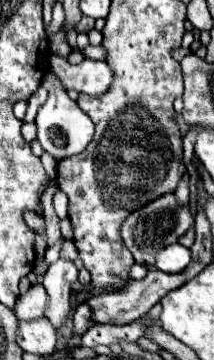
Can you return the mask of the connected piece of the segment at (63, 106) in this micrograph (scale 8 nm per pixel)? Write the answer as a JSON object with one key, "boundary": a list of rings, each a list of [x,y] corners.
{"boundary":[[[58,88],[50,90],[48,100],[40,106],[40,110],[36,114],[36,128],[38,128],[38,142],[56,160],[84,152],[84,148],[90,144],[90,140],[94,136],[92,120],[78,108],[78,104],[74,100],[70,100],[66,90],[58,90]]]}

